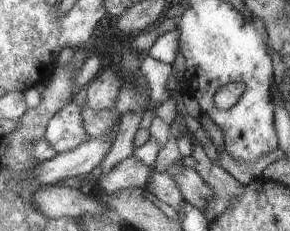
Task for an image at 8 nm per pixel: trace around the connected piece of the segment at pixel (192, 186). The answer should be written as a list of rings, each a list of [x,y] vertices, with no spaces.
[[[177,163],[169,166],[167,172],[174,175],[187,202],[200,210],[206,208],[206,205],[214,196],[213,190],[197,170]]]

